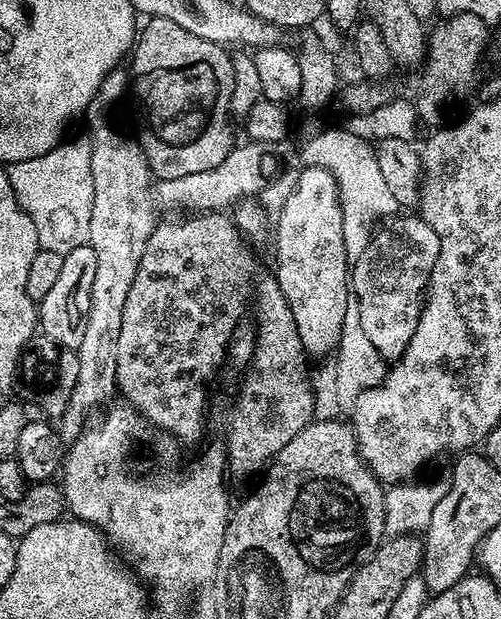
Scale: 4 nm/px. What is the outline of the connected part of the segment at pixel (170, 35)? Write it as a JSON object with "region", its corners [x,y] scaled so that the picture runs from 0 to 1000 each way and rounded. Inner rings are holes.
{"region":[[[321,26],[301,27],[295,40],[277,47],[269,73],[259,86],[263,110],[259,108],[259,149],[271,153],[271,213],[269,225],[279,239],[291,249],[295,273],[303,276],[305,286],[319,291],[369,288],[375,281],[399,281],[405,276],[427,275],[439,262],[449,260],[451,252],[461,247],[467,237],[463,226],[463,199],[467,189],[459,178],[459,145],[467,145],[467,107],[457,79],[445,71],[411,68],[411,61],[395,61],[395,55],[379,55],[379,48],[363,48],[355,36],[339,36],[339,29]]]}

